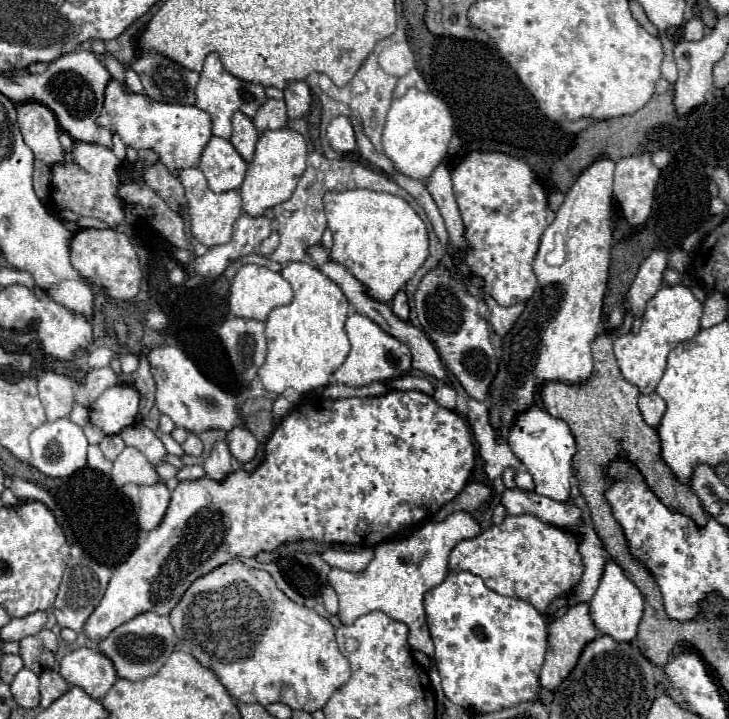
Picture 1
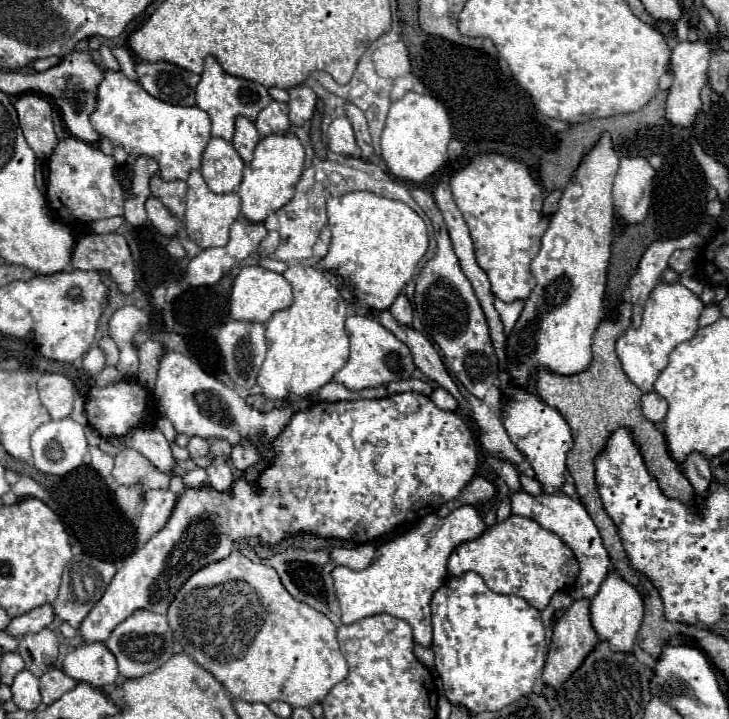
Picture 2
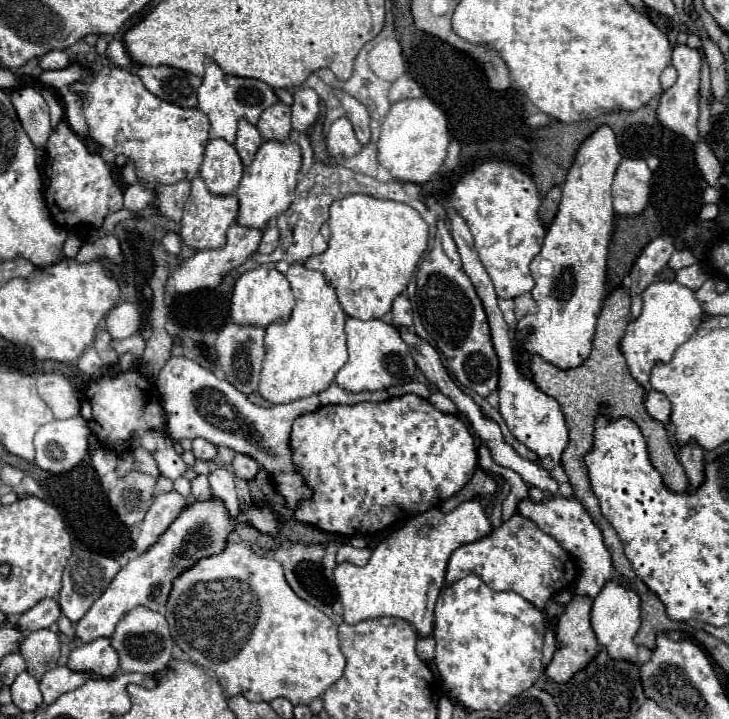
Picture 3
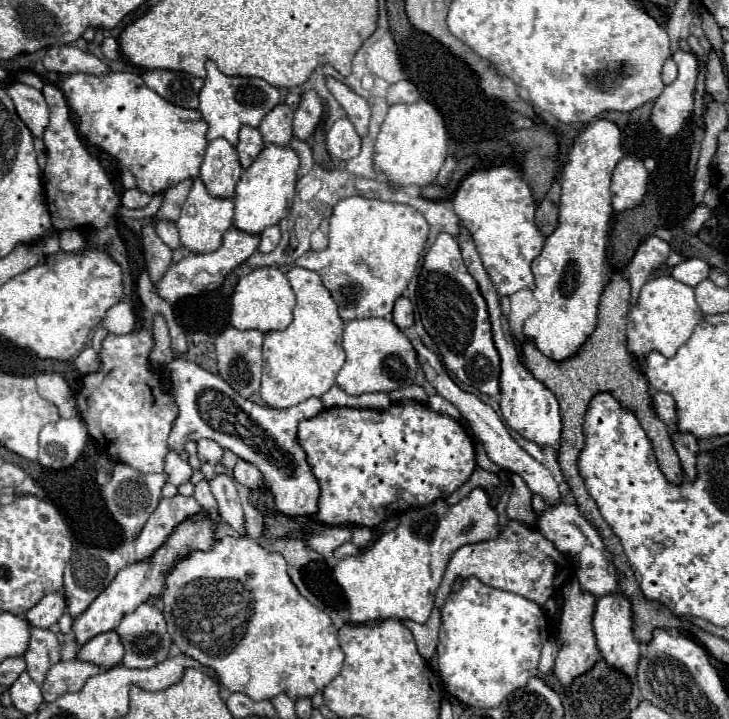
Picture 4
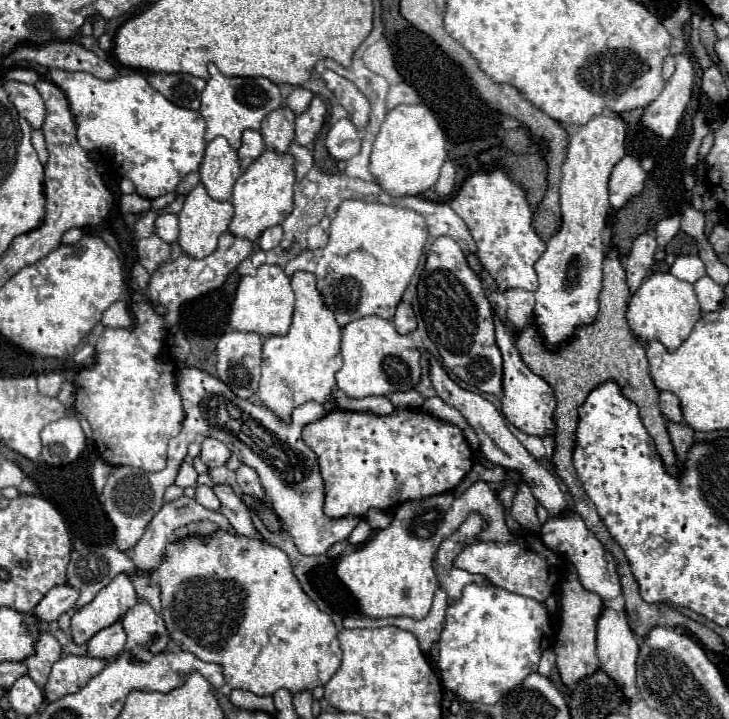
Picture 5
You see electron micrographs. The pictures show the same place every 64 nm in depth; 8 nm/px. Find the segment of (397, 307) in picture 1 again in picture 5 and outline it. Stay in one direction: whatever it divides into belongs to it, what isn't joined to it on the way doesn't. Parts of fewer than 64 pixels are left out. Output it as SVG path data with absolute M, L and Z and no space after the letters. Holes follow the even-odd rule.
M408 302L398 304L394 324L396 324L396 330L400 334L410 334L412 330L416 330L416 316L414 316L414 310L412 310L412 306Z

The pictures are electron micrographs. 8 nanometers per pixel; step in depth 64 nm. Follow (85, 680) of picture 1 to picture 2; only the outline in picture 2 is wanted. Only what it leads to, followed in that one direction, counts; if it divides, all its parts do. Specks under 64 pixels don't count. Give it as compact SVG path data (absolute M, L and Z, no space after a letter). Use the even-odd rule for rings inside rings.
M104 642L82 644L74 648L64 658L64 672L68 676L88 682L96 688L108 688L118 680L118 664L114 654L104 646Z

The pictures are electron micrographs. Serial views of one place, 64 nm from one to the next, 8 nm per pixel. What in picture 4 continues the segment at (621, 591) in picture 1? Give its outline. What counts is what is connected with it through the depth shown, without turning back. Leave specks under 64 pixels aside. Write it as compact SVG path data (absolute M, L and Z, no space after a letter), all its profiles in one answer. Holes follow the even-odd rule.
M616 594L616 596L602 596L596 604L596 612L594 612L594 632L596 632L596 640L598 640L598 650L602 660L612 666L614 670L626 674L630 680L636 678L636 666L638 666L638 642L634 640L632 634L632 610L628 604L628 598L624 594Z

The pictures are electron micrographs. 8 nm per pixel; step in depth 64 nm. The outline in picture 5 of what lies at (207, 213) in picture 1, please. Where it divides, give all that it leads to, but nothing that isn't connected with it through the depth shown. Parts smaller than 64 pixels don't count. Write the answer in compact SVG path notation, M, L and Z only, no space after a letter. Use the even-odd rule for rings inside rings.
M198 184L186 196L184 206L180 210L180 236L178 236L178 244L180 244L182 252L188 254L188 256L194 256L194 258L204 258L204 256L212 254L216 250L220 234L224 234L228 230L232 214L234 214L234 208L232 208L230 202L212 200L208 196L206 188L202 184Z

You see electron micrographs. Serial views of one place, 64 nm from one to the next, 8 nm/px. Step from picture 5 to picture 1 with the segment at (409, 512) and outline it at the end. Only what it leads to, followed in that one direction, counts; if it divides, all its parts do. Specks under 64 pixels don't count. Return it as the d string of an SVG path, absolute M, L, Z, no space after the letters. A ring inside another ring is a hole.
M454 512L442 522L420 524L418 530L414 530L406 538L378 544L374 558L362 572L332 568L328 574L328 582L338 594L342 624L352 624L356 618L368 612L382 610L390 618L400 620L410 628L408 642L414 650L420 650L426 656L434 658L434 644L424 614L424 594L442 584L448 576L448 556L452 548L466 538L478 536L480 532L482 528L470 512Z

